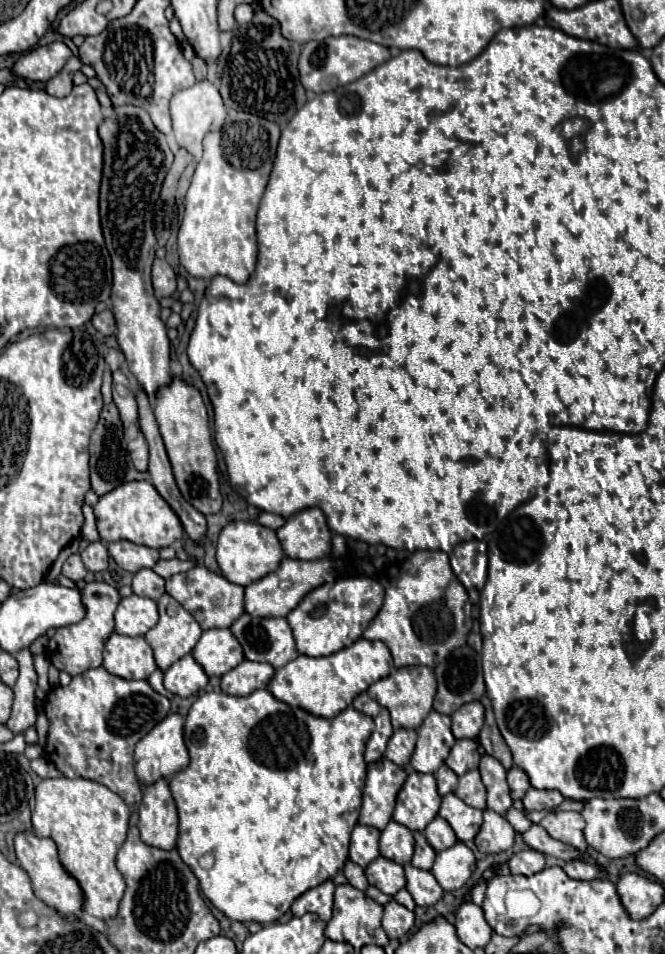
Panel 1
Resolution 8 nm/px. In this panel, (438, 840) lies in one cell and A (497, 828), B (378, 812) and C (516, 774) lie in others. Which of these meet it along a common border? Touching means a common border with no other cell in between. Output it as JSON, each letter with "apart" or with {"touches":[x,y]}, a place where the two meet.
{"A":"apart","B":"apart","C":"apart"}

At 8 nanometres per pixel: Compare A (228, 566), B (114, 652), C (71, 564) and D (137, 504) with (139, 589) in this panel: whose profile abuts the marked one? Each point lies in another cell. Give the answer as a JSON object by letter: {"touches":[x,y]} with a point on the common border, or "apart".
{"A":"apart","B":"apart","C":"apart","D":"apart"}

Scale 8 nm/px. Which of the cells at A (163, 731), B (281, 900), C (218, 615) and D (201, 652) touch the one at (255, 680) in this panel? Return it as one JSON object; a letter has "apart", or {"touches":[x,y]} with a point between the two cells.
{"A":"apart","B":{"touches":[244,695]},"C":"apart","D":{"touches":[231,668]}}

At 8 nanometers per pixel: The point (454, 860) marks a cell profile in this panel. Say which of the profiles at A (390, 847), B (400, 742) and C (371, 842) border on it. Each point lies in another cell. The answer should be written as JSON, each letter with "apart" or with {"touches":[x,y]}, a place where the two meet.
{"A":"apart","B":"apart","C":"apart"}

